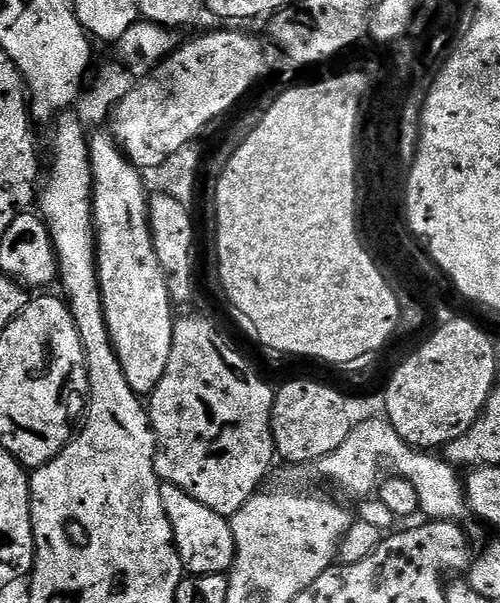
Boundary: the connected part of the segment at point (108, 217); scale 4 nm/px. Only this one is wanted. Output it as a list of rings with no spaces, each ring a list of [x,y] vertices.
[[[95,133],[90,136],[89,142],[91,144],[91,213],[93,216],[93,222],[95,225],[95,264],[97,265],[97,269],[99,270],[99,288],[101,289],[101,301],[103,302],[103,312],[105,313],[105,321],[109,325],[109,333],[111,334],[111,343],[115,346],[115,352],[117,353],[117,357],[121,361],[121,369],[125,369],[125,381],[129,381],[129,389],[133,389],[140,397],[150,396],[152,391],[157,389],[157,385],[161,381],[161,377],[165,377],[165,365],[169,365],[169,353],[173,349],[173,333],[175,332],[175,320],[177,318],[176,312],[173,313],[173,304],[171,302],[171,294],[169,293],[169,289],[167,288],[167,282],[165,281],[165,273],[161,269],[161,261],[157,261],[157,249],[153,245],[153,233],[151,232],[151,209],[149,206],[149,190],[147,191],[147,187],[143,184],[143,179],[141,176],[140,168],[136,167],[134,163],[128,159],[127,154],[123,152],[122,147],[119,146],[118,143],[115,142],[114,138],[110,134],[107,135],[97,135],[101,133]]]

